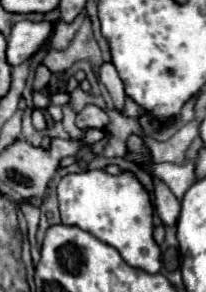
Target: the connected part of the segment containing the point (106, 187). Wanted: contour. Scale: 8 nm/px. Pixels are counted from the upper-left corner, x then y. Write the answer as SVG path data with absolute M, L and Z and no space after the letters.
M105 170L67 174L61 178L57 192L63 224L79 226L97 240L117 248L123 260L133 268L141 268L149 274L159 272L161 250L153 240L153 206L149 194L131 172L119 176L107 174Z

